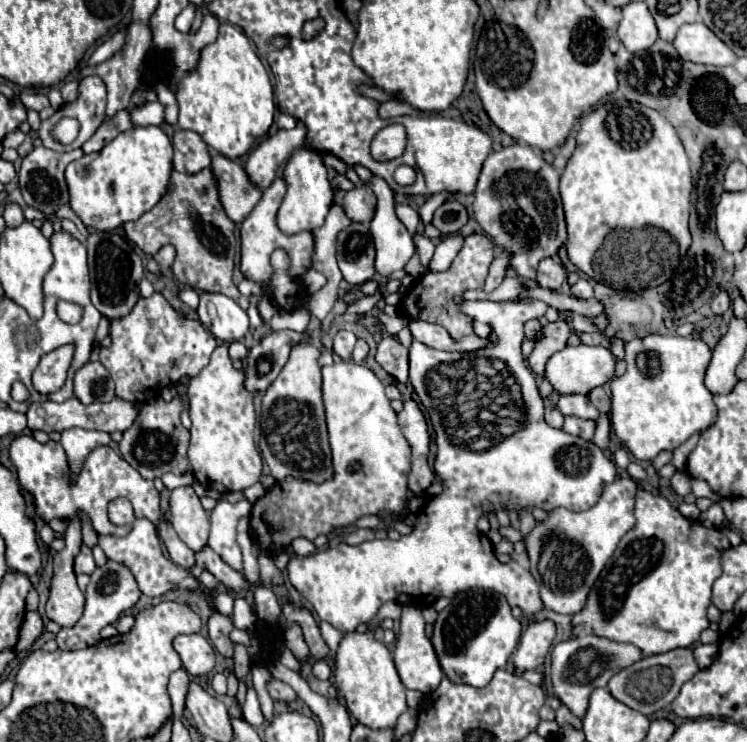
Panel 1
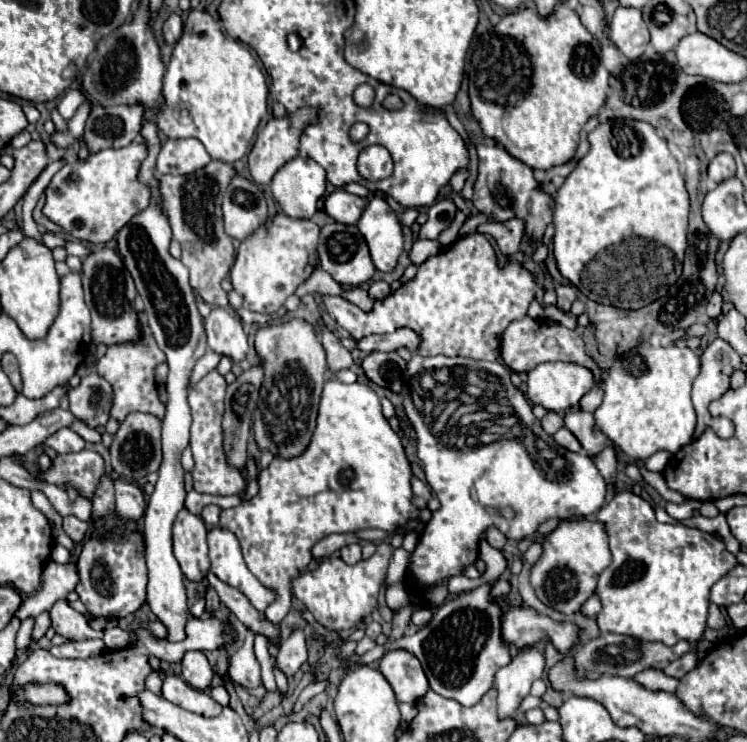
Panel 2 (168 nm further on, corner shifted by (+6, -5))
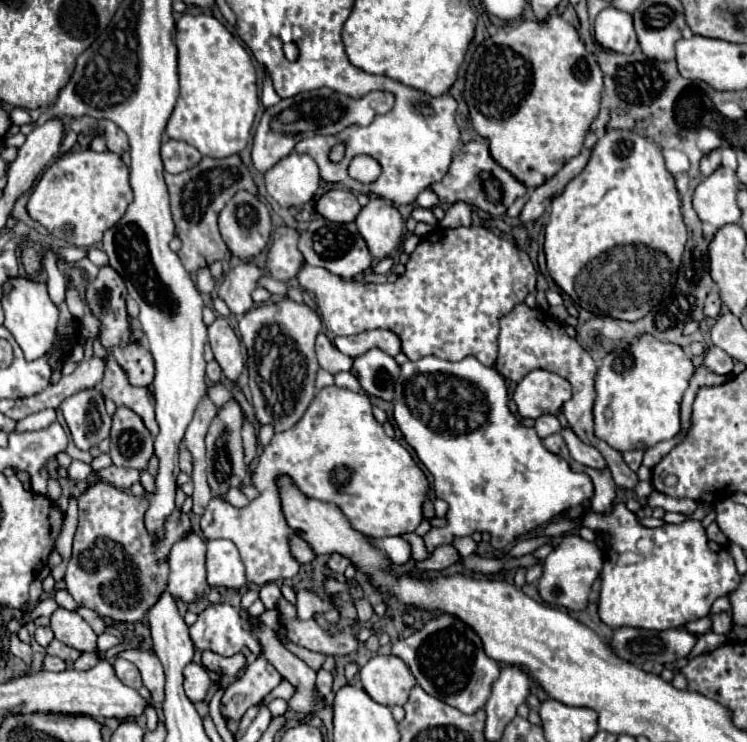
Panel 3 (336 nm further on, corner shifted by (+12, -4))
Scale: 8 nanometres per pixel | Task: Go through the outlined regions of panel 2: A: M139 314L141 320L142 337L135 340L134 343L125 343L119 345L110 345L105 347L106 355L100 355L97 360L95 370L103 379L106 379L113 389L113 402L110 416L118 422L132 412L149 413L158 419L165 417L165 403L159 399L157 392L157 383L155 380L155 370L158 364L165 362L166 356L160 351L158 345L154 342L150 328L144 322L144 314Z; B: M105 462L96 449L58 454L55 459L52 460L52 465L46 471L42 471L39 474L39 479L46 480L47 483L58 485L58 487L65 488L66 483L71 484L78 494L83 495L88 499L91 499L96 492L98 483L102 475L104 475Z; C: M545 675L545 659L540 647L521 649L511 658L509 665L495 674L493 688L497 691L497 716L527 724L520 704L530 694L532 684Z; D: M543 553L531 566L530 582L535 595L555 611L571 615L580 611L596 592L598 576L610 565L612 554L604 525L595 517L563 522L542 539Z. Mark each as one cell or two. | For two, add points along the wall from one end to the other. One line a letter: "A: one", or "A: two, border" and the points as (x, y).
A: one
B: one
C: one
D: one

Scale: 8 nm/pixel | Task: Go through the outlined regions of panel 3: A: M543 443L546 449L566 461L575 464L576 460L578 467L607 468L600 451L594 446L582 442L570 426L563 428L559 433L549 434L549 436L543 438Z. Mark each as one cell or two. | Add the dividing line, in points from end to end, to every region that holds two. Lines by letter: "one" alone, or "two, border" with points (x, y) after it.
A: two, border (559, 432), (565, 442), (571, 461)

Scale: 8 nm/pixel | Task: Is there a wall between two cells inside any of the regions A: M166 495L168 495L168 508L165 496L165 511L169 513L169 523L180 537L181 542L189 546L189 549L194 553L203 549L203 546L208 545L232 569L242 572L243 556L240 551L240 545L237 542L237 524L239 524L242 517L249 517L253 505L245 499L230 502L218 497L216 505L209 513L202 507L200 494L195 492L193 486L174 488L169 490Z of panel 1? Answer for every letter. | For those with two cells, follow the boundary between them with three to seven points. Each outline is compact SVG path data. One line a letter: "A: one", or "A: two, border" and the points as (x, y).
A: two, border (210, 513), (209, 529), (207, 544)

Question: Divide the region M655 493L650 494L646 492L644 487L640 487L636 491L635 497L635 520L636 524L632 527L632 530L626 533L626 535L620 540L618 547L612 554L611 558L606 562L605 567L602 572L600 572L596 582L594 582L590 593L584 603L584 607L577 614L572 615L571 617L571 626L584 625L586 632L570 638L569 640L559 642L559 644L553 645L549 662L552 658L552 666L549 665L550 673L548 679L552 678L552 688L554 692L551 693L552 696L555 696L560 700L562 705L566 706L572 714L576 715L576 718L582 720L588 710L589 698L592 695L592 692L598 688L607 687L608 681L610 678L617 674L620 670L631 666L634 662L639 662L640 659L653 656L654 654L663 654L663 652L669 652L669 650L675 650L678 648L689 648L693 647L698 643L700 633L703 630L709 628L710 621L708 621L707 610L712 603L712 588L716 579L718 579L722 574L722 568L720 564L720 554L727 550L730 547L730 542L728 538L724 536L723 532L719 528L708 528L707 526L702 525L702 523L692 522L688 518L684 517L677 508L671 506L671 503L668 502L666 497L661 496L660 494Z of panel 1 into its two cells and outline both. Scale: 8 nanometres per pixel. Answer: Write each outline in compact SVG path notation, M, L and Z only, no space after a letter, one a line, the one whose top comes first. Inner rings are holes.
M640 487L636 491L635 497L635 520L636 524L632 527L632 530L626 533L626 535L620 540L618 547L612 554L611 558L606 562L605 567L602 572L600 572L596 582L594 582L590 593L584 603L584 607L577 614L571 617L571 626L584 625L588 632L595 634L596 636L601 636L601 638L608 638L614 642L625 642L632 644L638 648L644 657L653 656L654 654L663 654L663 652L669 652L669 650L675 650L678 648L689 648L693 647L698 643L700 633L703 630L709 628L710 621L708 621L707 610L712 603L712 588L716 579L718 579L722 574L722 568L720 564L720 554L730 547L730 542L728 538L724 536L723 532L719 528L708 528L702 525L702 523L692 522L688 518L684 517L677 508L671 506L666 497L655 493L650 494L646 492L644 487Z
M586 631L579 636L553 645L549 662L551 658L552 666L549 665L550 673L547 677L552 678L554 692L551 694L557 697L572 714L575 714L576 718L582 720L588 710L592 692L598 688L607 687L608 681L614 674L631 666L634 662L639 662L644 656L632 644L614 642Z

